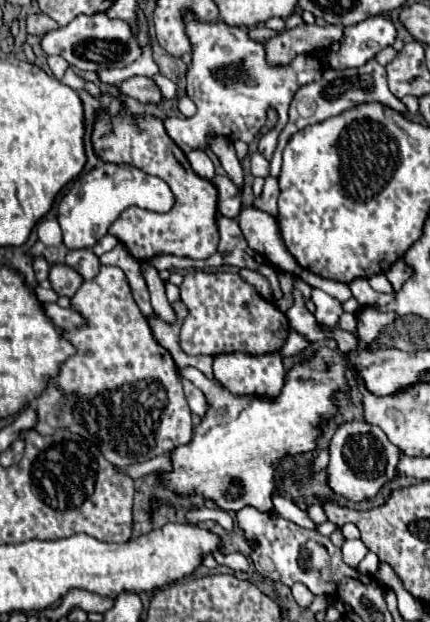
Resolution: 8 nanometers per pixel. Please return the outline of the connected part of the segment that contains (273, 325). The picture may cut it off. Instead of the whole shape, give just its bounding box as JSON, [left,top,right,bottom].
[181,271,289,355]

